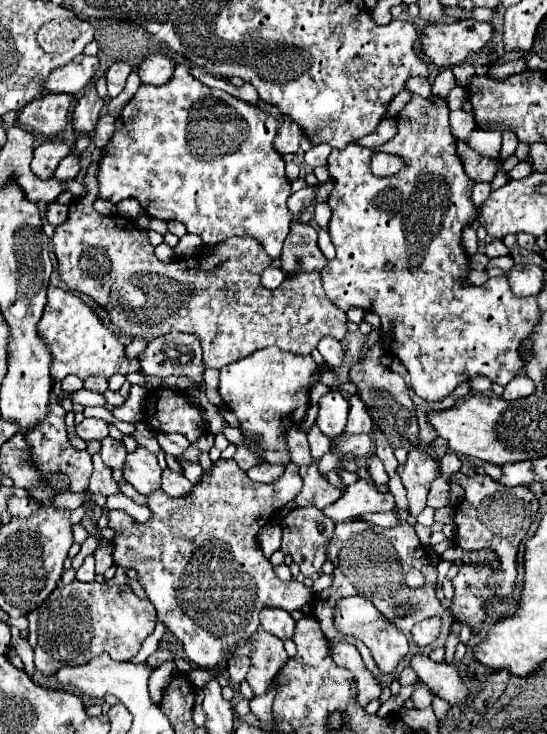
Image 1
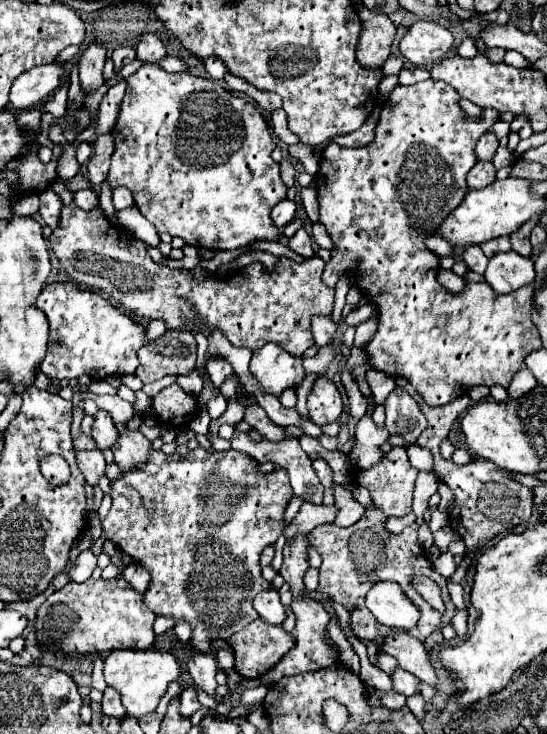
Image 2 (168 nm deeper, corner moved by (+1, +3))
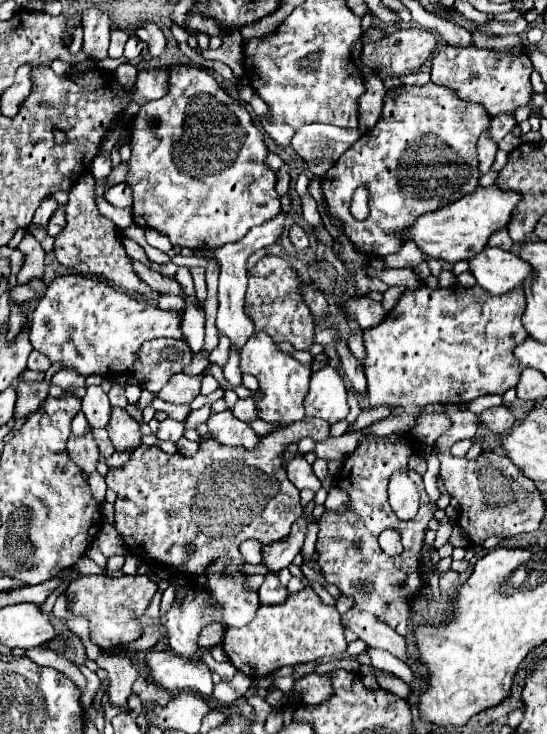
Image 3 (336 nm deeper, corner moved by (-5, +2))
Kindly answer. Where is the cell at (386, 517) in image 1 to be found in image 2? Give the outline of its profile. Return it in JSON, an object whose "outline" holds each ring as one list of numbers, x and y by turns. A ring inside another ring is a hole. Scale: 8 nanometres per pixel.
{"outline":[[338,480,334,482,334,494,336,494,336,506,340,508,334,524,350,526,350,524,354,524,356,520,360,520,364,516,366,508,360,502,356,502,354,496,350,492,346,492,344,486]]}

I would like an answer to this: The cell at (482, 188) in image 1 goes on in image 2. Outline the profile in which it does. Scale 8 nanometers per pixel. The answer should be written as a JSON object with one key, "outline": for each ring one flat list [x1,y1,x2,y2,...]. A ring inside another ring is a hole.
{"outline":[[476,162,476,166,468,174,468,188,480,190,486,188,492,180,496,180,496,168,492,162]]}

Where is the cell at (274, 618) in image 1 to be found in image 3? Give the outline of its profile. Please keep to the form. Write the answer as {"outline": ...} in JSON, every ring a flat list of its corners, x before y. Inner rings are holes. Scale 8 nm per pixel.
{"outline":[[266,573,266,579,264,579,262,587,258,589,258,597,260,597,260,603,264,603,264,605,276,605,276,603,284,603,286,601,288,591,278,581,276,573]]}

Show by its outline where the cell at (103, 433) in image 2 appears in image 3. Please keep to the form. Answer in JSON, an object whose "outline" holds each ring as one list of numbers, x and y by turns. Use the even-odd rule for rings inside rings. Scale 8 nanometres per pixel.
{"outline":[[86,387,86,395,82,397,82,413,92,427,106,427,110,419,110,401,102,387]]}

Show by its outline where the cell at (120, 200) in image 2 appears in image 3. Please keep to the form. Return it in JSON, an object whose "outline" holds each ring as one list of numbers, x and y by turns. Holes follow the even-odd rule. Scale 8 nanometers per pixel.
{"outline":[[126,183,122,185,114,185,110,189,106,189,104,199,114,205,114,207,124,207,124,209,132,209,132,191]]}

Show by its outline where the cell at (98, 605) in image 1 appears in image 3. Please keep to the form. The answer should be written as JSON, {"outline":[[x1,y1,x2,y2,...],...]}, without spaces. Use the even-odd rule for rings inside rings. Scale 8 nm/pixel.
{"outline":[[136,573,136,575,122,575,122,577,80,575,68,585,66,591,72,597,72,603,70,603,72,613,90,617,92,643,96,643,102,649,112,649,112,647,118,647,120,643,130,643,140,639,144,629,138,621,132,621,132,615,140,617,148,609,156,589,158,585,150,577]]}

